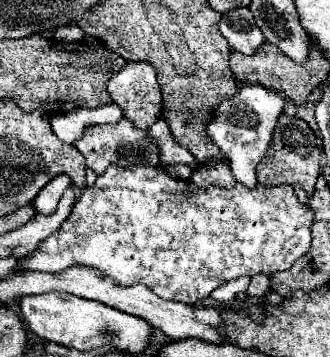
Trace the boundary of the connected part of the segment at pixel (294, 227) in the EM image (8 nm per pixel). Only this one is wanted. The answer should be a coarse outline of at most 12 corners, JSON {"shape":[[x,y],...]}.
{"shape":[[108,167],[16,269],[194,305],[310,249],[286,185]]}

